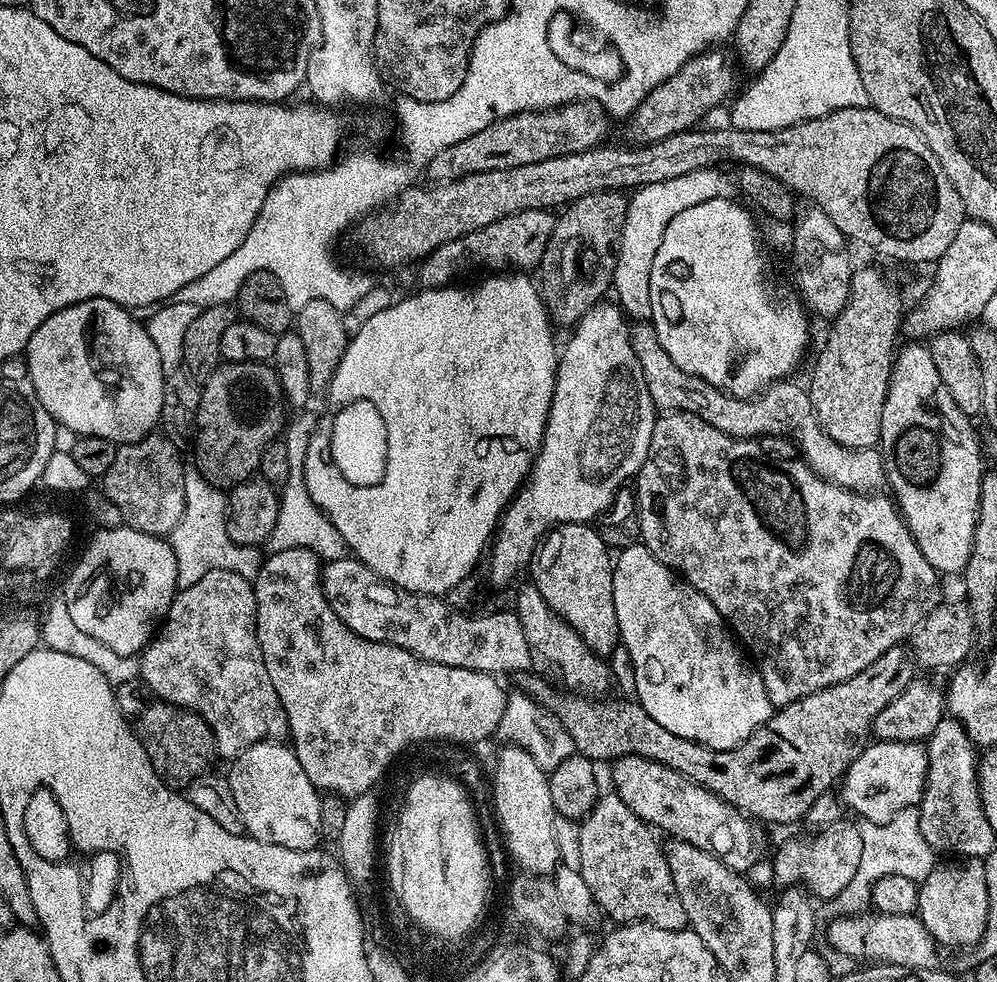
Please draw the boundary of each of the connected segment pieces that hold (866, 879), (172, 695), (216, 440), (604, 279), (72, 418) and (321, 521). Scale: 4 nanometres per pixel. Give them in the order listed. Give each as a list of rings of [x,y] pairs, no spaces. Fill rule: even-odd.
[[[919,807],[902,810],[902,814],[894,814],[894,818],[890,818],[890,822],[885,824],[860,820],[858,827],[862,838],[862,862],[858,862],[858,874],[854,874],[854,878],[850,878],[850,886],[846,886],[846,890],[842,890],[842,894],[838,894],[830,901],[833,913],[840,916],[855,916],[863,913],[872,903],[872,884],[878,882],[880,878],[887,875],[901,875],[919,882],[924,880],[930,874],[930,870],[935,868],[938,863],[937,853],[928,845],[920,829]]]
[[[210,570],[194,586],[182,588],[172,599],[168,615],[139,657],[139,679],[154,695],[179,708],[189,708],[207,722],[221,757],[241,756],[263,740],[280,742],[288,736],[286,710],[266,674],[256,633],[256,589],[253,581],[230,570]]]
[[[233,360],[221,362],[202,384],[194,433],[194,445],[196,444],[194,467],[206,478],[206,482],[221,490],[231,490],[244,480],[253,479],[257,475],[266,446],[270,446],[270,442],[274,442],[285,431],[284,408],[286,409],[284,391],[271,363]]]
[[[623,191],[595,192],[578,198],[556,216],[554,234],[546,242],[546,254],[542,254],[538,269],[538,291],[548,309],[548,319],[557,329],[571,329],[607,297],[604,295],[609,295],[628,202],[629,197]]]
[[[90,298],[50,314],[30,338],[26,363],[38,401],[57,425],[68,427],[77,437],[106,438],[119,446],[145,440],[157,431],[166,375],[145,325],[132,316],[135,315],[129,309],[106,298]]]
[[[288,434],[283,437],[286,454],[290,458],[290,479],[286,482],[284,488],[279,489],[278,522],[274,522],[274,530],[270,530],[266,548],[268,548],[269,553],[305,548],[316,553],[324,562],[343,560],[346,556],[346,545],[342,534],[338,534],[336,527],[324,517],[324,511],[310,498],[310,490],[306,490],[304,463],[306,462],[306,454],[311,441],[311,436]]]

